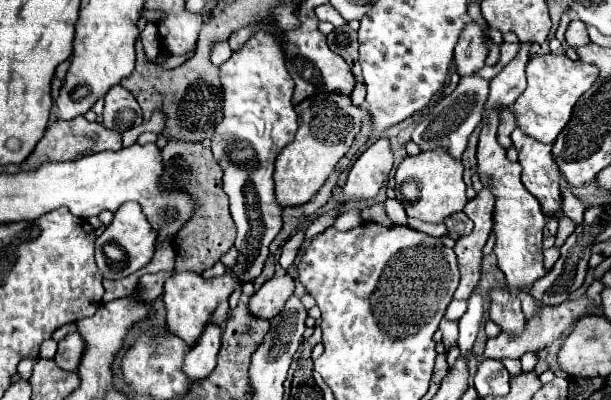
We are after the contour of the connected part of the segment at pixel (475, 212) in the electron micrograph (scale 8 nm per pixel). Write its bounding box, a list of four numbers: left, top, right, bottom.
[454,186,494,298]

